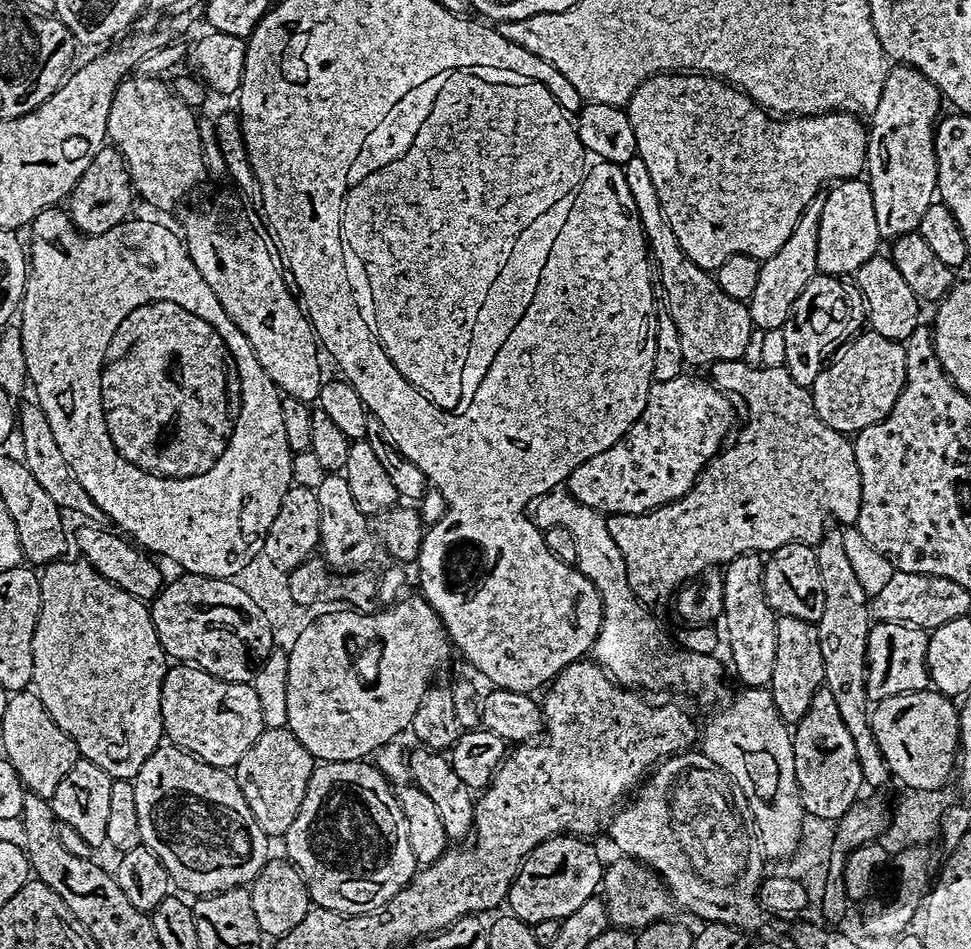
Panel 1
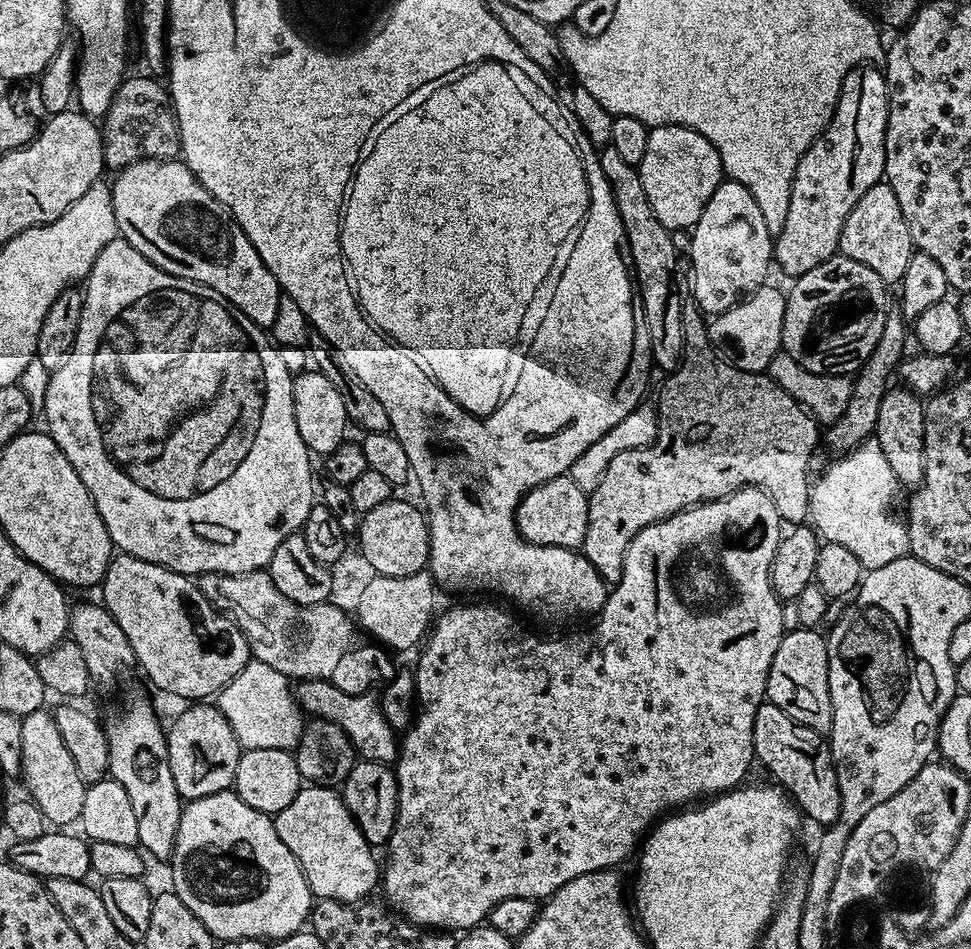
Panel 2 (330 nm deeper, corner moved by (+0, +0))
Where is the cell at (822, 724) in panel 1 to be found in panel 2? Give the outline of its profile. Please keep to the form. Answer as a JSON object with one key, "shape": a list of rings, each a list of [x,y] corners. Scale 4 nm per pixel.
{"shape":[[[799,626],[785,631],[782,642],[774,654],[774,662],[770,662],[768,675],[767,699],[774,706],[786,710],[794,722],[806,726],[810,730],[821,734],[831,733],[832,703],[830,702],[830,686],[828,685],[828,642],[823,635],[819,636],[816,628],[802,628]]]}

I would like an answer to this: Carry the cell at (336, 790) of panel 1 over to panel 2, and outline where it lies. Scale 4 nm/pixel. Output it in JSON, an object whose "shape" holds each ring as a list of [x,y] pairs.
{"shape":[[[312,784],[301,787],[300,792],[286,806],[286,810],[275,813],[274,823],[278,838],[286,842],[290,854],[298,862],[306,882],[316,900],[337,900],[343,904],[355,904],[373,895],[372,887],[378,884],[378,864],[373,845],[366,842],[356,819],[350,814],[343,795],[335,787],[323,784]]]}

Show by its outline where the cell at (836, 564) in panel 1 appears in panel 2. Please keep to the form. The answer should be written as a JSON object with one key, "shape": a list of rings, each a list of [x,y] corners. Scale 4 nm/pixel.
{"shape":[[[896,304],[889,305],[886,323],[882,328],[881,337],[878,338],[878,344],[871,352],[870,358],[855,375],[850,402],[848,402],[846,410],[823,433],[823,443],[836,452],[835,454],[849,453],[875,433],[879,407],[889,387],[890,374],[892,372],[893,375],[906,354],[906,351],[904,352],[906,327],[908,324],[904,319],[903,309]]]}

